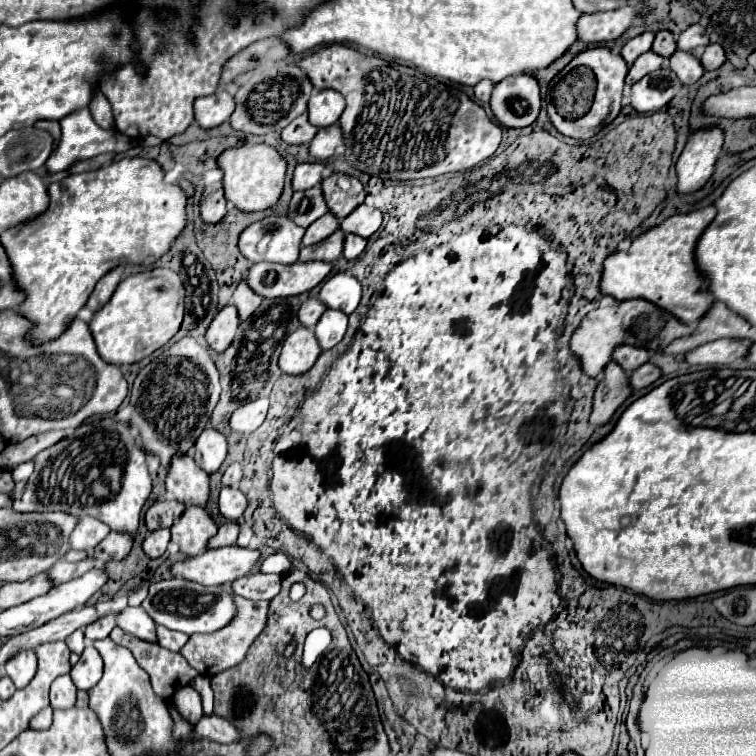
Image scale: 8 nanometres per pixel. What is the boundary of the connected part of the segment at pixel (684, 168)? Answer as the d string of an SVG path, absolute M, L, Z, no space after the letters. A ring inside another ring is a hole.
M705 128L693 132L683 154L677 160L677 192L693 194L701 190L715 168L723 146L723 132L719 128Z

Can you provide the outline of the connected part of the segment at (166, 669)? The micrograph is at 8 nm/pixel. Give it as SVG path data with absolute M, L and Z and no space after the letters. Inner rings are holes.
M121 628L111 630L111 640L131 650L135 660L149 674L153 692L163 700L171 700L177 690L189 686L189 682L197 676L197 670L193 670L179 652L171 652L159 644L133 638Z

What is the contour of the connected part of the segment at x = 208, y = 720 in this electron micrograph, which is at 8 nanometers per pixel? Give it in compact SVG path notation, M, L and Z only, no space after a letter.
M217 714L203 716L201 726L195 726L195 734L197 734L197 738L209 738L209 740L221 742L221 744L233 744L233 742L241 740L239 728L233 722L229 722L227 718L219 718Z

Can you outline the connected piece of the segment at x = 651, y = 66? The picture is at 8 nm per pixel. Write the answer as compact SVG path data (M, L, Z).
M645 52L641 54L641 58L637 58L631 66L629 66L629 74L627 74L627 86L631 86L633 82L639 82L645 74L657 70L661 66L663 58L657 58L655 52Z

